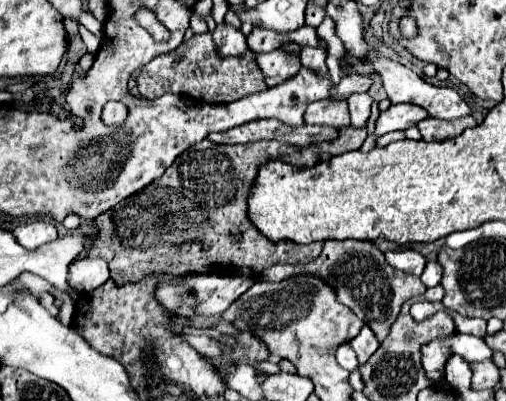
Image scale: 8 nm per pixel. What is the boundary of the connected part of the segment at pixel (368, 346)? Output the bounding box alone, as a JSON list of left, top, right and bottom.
[351,325,379,365]

